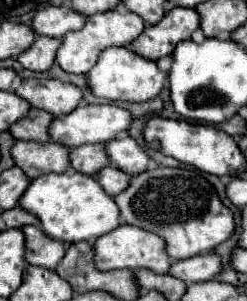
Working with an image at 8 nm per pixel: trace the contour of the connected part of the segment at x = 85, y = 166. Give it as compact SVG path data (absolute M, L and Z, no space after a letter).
M84 144L72 148L70 158L74 170L90 176L110 164L110 156L106 156L106 144Z

